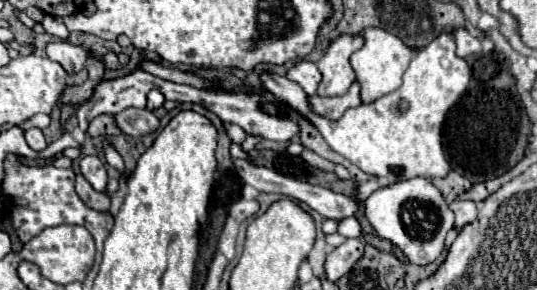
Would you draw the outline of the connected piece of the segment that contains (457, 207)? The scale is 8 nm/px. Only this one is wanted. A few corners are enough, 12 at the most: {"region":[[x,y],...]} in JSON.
{"region":[[453,201],[449,209],[455,215],[455,227],[463,229],[477,217],[473,201]]}

